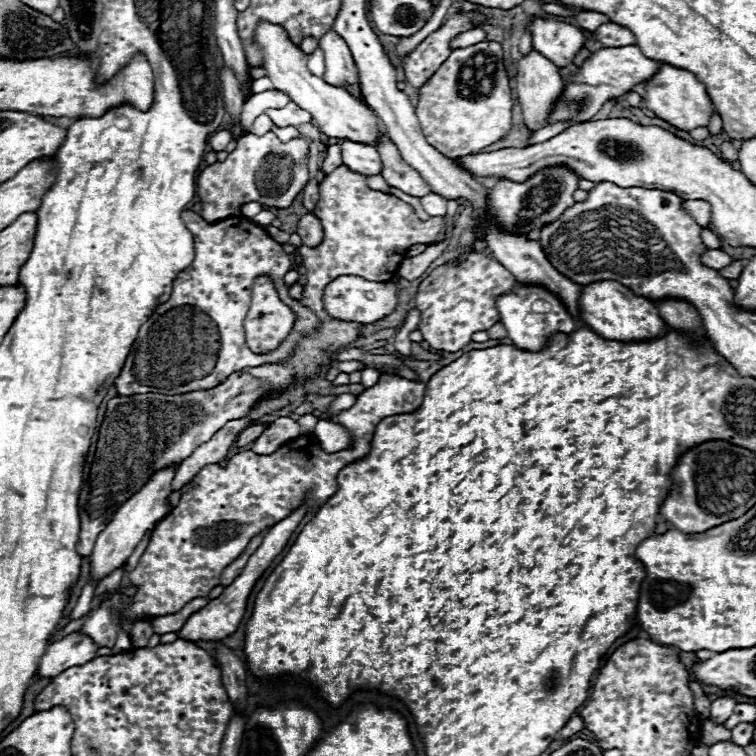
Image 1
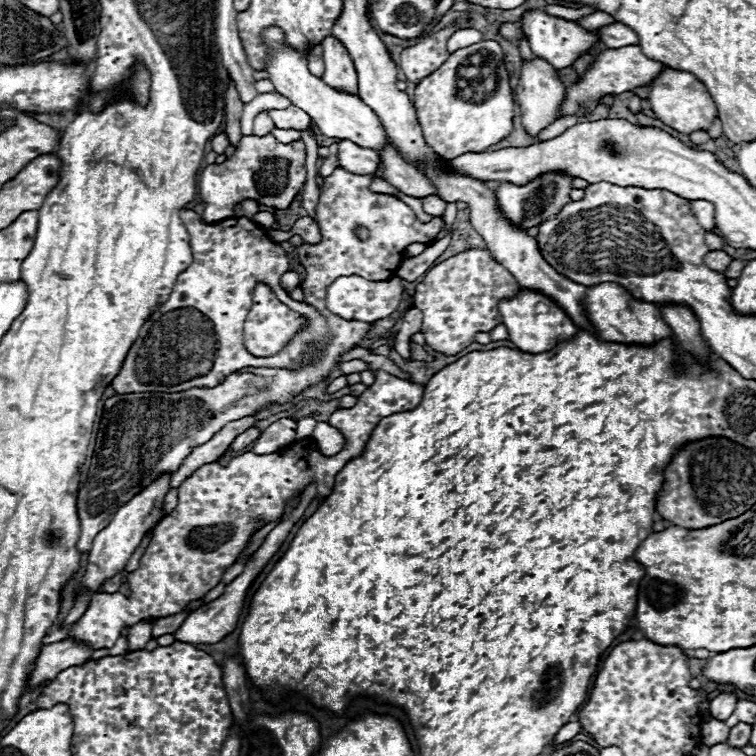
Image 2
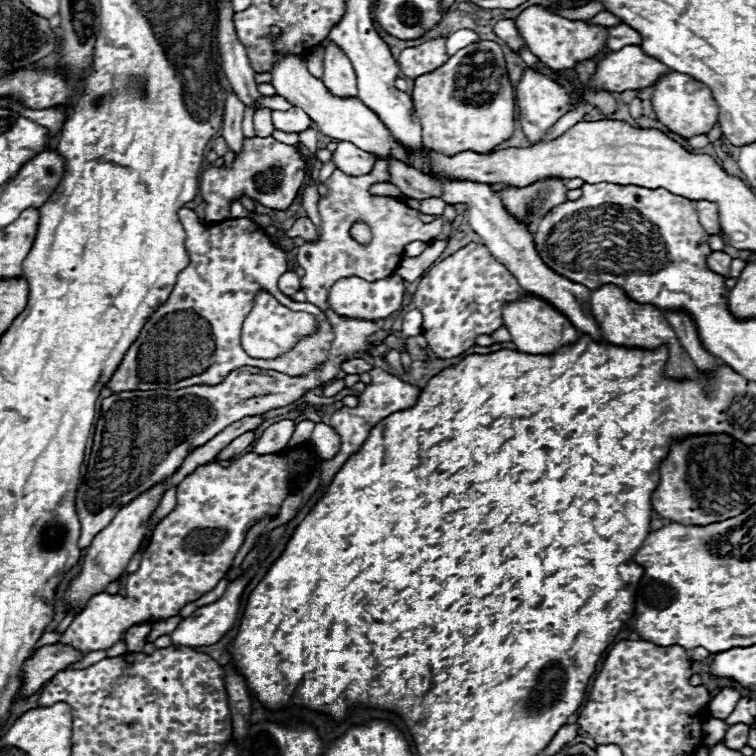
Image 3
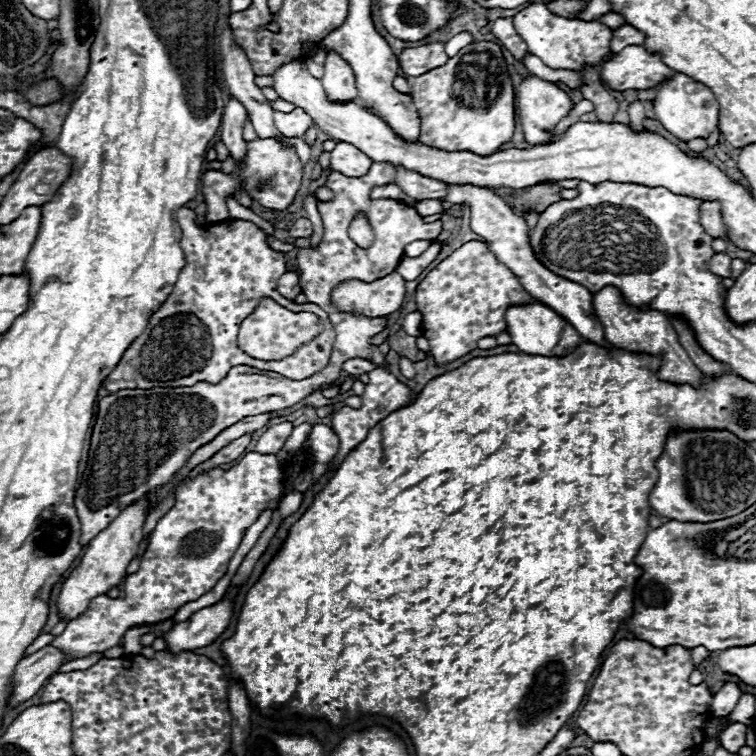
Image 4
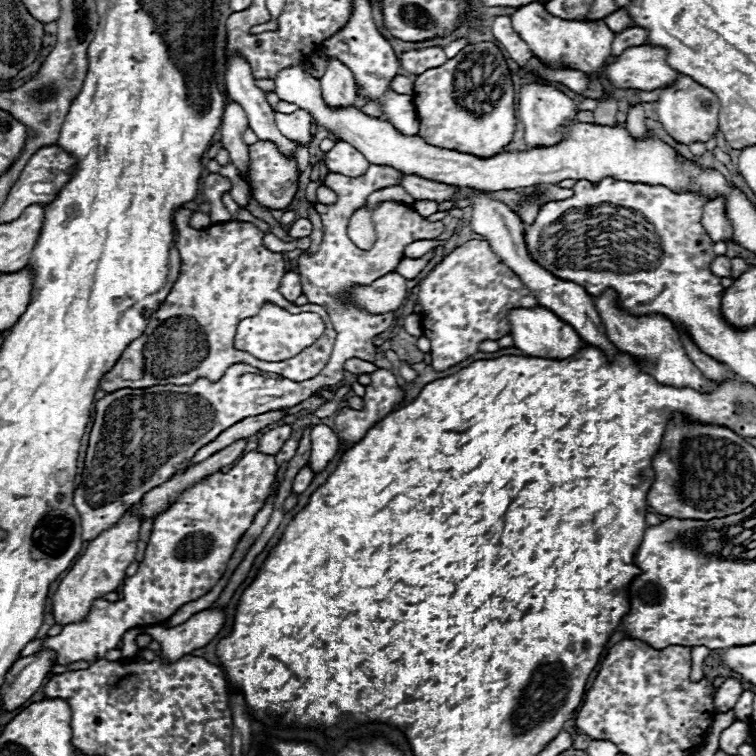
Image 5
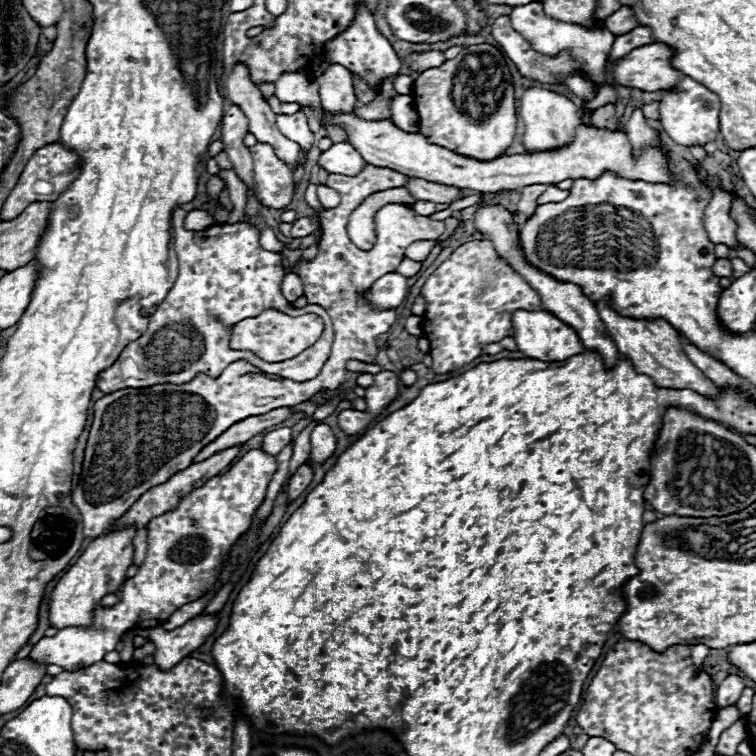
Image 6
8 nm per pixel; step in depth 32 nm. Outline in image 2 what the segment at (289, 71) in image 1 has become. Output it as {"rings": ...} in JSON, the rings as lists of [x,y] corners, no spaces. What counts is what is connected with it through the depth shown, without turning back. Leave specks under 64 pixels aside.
{"rings":[[[268,26],[262,30],[260,34],[262,42],[268,44],[270,50],[270,60],[268,60],[268,74],[270,80],[276,88],[276,92],[284,94],[294,106],[302,108],[304,112],[310,114],[314,126],[328,138],[340,138],[340,140],[350,140],[358,146],[364,148],[374,148],[380,150],[382,146],[386,146],[390,142],[390,138],[386,136],[386,130],[382,128],[378,116],[354,94],[346,94],[346,92],[338,92],[334,88],[330,88],[328,84],[324,84],[322,78],[312,76],[306,68],[306,54],[298,52],[294,48],[290,48],[288,44],[284,44],[284,32],[278,26]]]}

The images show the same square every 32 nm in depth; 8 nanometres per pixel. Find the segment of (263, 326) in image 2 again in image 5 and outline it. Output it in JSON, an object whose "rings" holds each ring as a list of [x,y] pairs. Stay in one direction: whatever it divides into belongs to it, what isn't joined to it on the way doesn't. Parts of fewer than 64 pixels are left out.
{"rings":[[[262,304],[256,316],[250,316],[238,324],[236,330],[236,348],[254,354],[260,360],[278,362],[296,356],[302,348],[310,346],[320,334],[324,332],[324,320],[314,312],[302,312],[302,314],[290,314],[276,304]]]}

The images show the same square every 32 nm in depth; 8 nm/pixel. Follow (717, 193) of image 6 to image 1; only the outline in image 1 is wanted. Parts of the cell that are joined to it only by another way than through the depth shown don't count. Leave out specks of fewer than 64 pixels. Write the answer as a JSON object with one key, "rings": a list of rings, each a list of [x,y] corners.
{"rings":[[[686,200],[684,202],[684,208],[686,212],[690,212],[690,216],[694,216],[694,220],[704,226],[704,228],[710,228],[710,214],[712,214],[712,208],[708,202],[704,200]]]}

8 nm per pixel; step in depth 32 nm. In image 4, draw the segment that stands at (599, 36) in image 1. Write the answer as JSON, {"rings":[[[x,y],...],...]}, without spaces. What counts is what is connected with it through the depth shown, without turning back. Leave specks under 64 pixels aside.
{"rings":[[[624,24],[622,28],[616,28],[616,30],[612,30],[612,40],[610,40],[610,50],[616,54],[616,52],[620,52],[622,48],[626,48],[626,46],[640,46],[644,42],[644,34],[642,32],[638,32],[636,28],[632,28],[632,26],[628,26],[628,24]]]}

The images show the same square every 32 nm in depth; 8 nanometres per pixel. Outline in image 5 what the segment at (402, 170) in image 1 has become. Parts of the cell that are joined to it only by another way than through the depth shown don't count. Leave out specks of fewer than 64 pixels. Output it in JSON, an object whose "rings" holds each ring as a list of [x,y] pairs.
{"rings":[[[400,172],[402,178],[402,188],[414,198],[414,200],[436,200],[436,202],[444,202],[450,200],[454,186],[442,184],[442,182],[434,182],[434,180],[426,180],[422,176],[410,176]]]}

